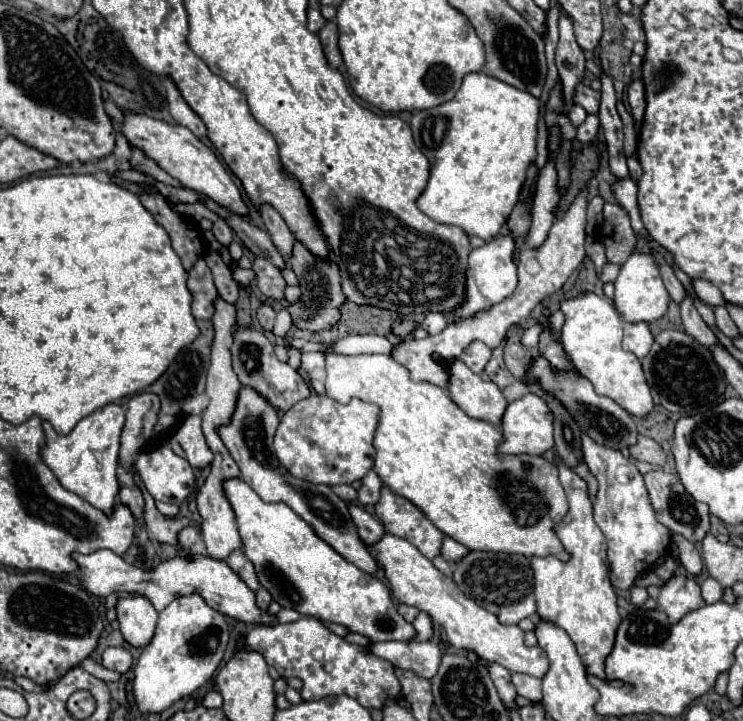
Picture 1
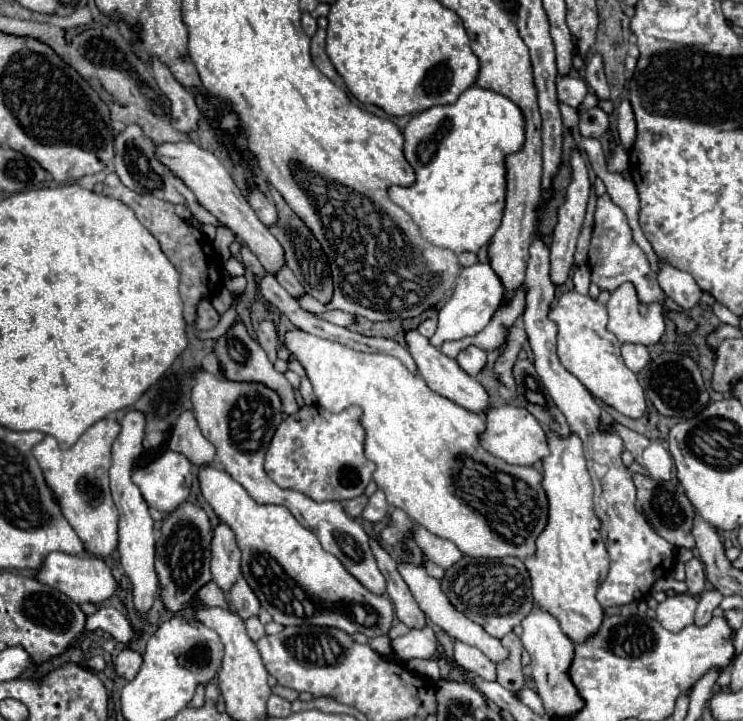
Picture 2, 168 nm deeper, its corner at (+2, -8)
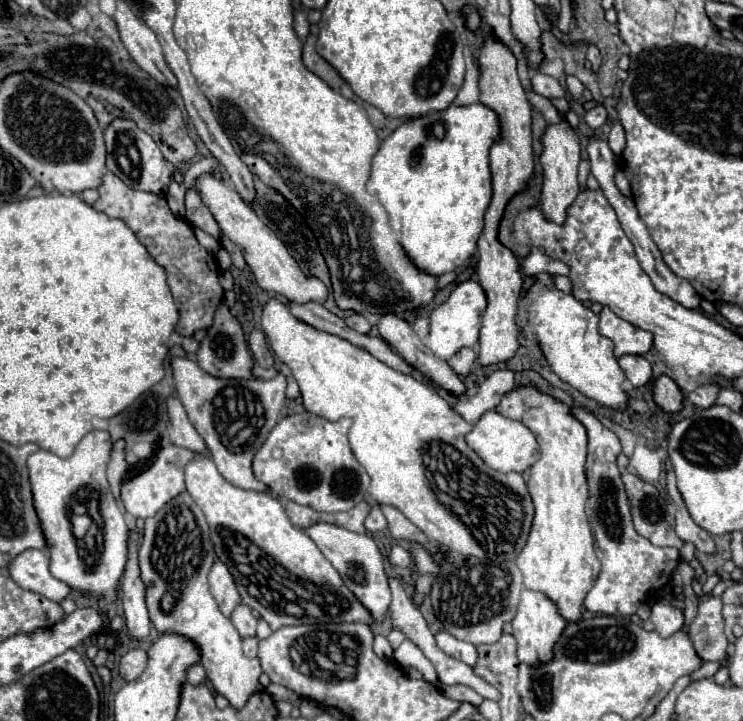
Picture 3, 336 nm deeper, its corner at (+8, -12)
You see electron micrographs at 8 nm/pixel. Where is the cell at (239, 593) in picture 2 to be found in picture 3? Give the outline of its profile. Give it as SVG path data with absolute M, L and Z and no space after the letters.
M238 604L230 616L232 624L236 626L236 630L240 632L242 638L248 638L248 636L256 636L256 618L252 616L250 608L246 604Z

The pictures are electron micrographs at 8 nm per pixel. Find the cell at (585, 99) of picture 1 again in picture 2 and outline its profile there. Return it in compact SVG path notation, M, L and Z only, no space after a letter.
M556 76L556 94L558 100L564 104L570 104L572 108L578 108L580 102L584 100L588 88L586 82L580 78L570 78L570 76Z

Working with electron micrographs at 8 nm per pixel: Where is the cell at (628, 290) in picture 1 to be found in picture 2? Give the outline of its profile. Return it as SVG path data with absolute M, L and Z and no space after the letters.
M622 284L610 294L608 330L622 344L656 344L664 334L664 312L660 304L638 304L632 284Z

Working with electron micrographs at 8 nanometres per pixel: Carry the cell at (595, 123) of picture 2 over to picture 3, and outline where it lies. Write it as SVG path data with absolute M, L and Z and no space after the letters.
M596 106L596 108L588 110L586 116L584 116L584 122L590 128L600 128L606 122L606 110L604 110L604 106Z

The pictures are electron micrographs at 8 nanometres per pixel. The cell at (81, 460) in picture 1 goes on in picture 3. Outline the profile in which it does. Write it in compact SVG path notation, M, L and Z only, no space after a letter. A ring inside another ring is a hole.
M92 430L88 432L80 444L76 446L74 454L70 458L58 458L56 454L48 450L38 450L28 456L28 470L30 470L30 484L34 492L34 506L38 512L38 518L42 522L42 530L48 542L48 556L50 556L50 572L58 580L66 582L70 588L78 592L88 592L94 596L106 596L106 600L116 598L116 586L120 582L120 576L126 566L126 538L128 538L128 524L124 520L124 512L116 504L110 484L106 480L106 464L110 458L112 440L106 430ZM90 486L100 494L100 514L104 520L102 526L102 538L104 546L94 560L92 568L80 558L76 536L72 534L72 522L68 518L68 502L70 496L80 488Z

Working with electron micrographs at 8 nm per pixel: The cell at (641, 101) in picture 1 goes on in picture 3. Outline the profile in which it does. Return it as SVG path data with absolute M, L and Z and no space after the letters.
M614 122L612 124L612 130L610 130L610 136L608 136L608 144L612 148L612 152L616 156L620 156L624 152L624 144L626 144L626 136L624 136L624 128L620 122Z

